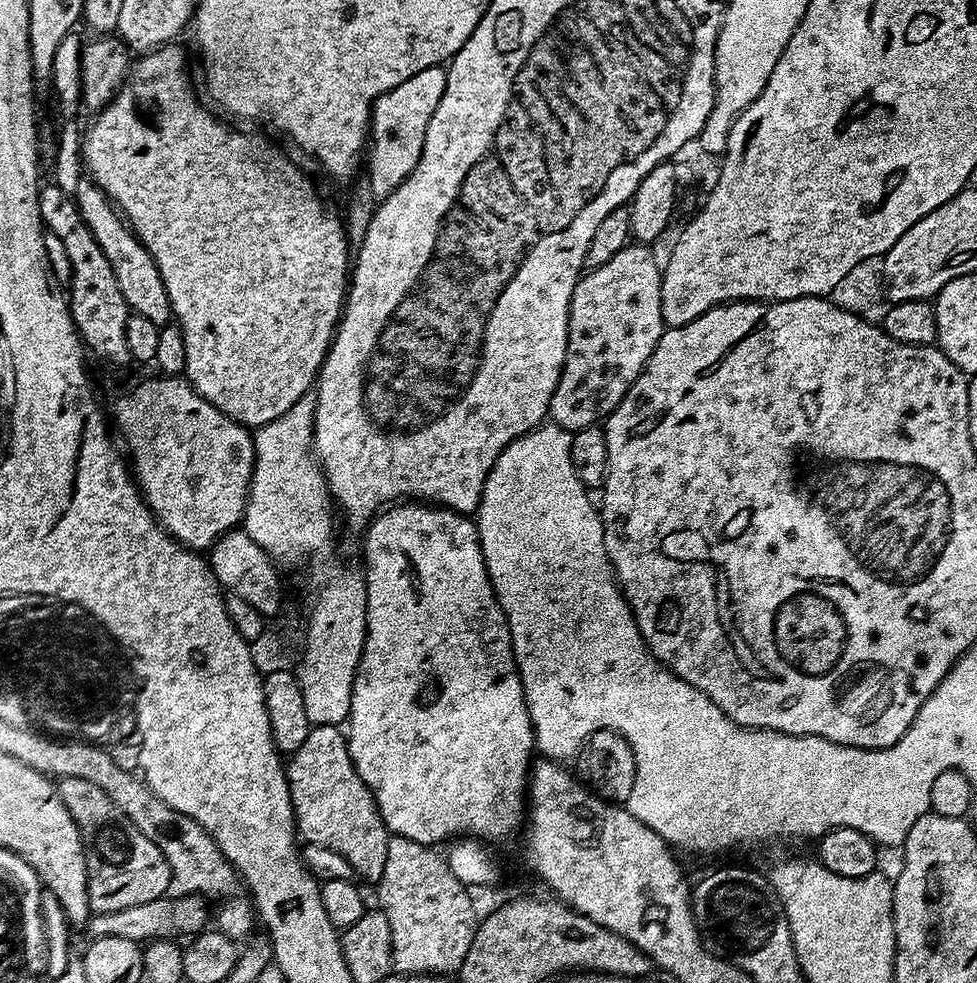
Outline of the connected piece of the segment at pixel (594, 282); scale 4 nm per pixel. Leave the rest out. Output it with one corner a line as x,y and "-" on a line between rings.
644,242
627,243
608,262
587,269
574,286
568,315
566,358
548,407
551,423
562,426
567,432
577,432
607,421
630,386
634,386
638,374
644,372
650,354
654,354
654,346
658,346
662,338
666,327
660,301
662,264
648,248
651,247

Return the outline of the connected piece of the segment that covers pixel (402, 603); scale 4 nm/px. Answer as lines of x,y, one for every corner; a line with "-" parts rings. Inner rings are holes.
396,502
377,512
368,521
362,535
362,575
368,599
368,629
360,665
352,683
352,705
346,721
346,739
350,758
362,782
372,792
384,825
393,836
410,838
414,842
433,846
440,846
443,840
450,842
461,836
475,838
481,842
493,842
492,840
504,840
516,831
519,833
526,824
526,797
530,769
534,763
536,738
526,706
520,672
516,668
516,655
512,649
508,620
500,609
500,603
496,601
496,591
492,588
492,580
488,576
484,555
480,549
480,536
476,533
475,519
469,518
463,512
429,506
424,502

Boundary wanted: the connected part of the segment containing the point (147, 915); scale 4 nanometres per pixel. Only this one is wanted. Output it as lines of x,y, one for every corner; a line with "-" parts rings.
165,894
154,902
146,902
142,906
128,906
126,910
97,912
89,915
86,931
89,932
89,937
92,940
98,938
130,938
135,944
139,945
154,940
171,939
182,935
183,932
190,932
189,934
203,932
206,928
206,923
204,923
205,897
187,894
177,895
177,900
171,900
170,897
171,895

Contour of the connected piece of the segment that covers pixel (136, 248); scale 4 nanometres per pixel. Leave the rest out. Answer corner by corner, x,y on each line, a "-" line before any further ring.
88,178
78,182
74,199
90,234
94,234
94,242
98,242
102,254
106,254
106,262
110,262
110,270
114,270
114,278
118,278
118,287
122,289
122,298
126,298
129,309
137,316
150,318
150,322
155,324
163,326
169,323
173,314
166,294
166,282
162,282
162,274
158,274
158,266
154,258
150,258
150,250
146,250
146,246
142,246
140,239
133,234
120,209

